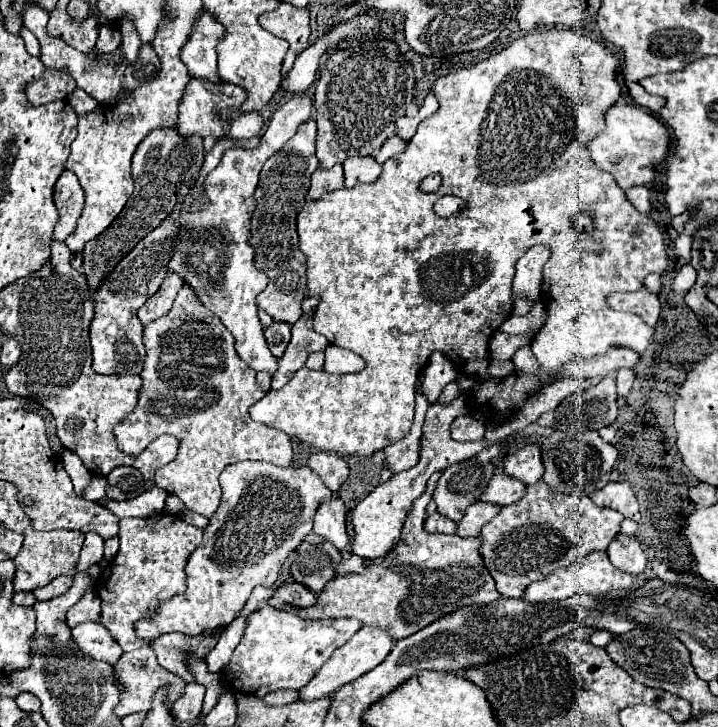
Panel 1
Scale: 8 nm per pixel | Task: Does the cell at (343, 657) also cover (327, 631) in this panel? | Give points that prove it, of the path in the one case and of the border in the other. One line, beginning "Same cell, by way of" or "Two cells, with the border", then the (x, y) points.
Two cells, with the border (299, 691), (302, 691), (302, 688), (307, 686), (307, 683), (318, 674), (320, 668), (332, 657), (332, 654), (338, 648), (344, 646), (363, 625)

